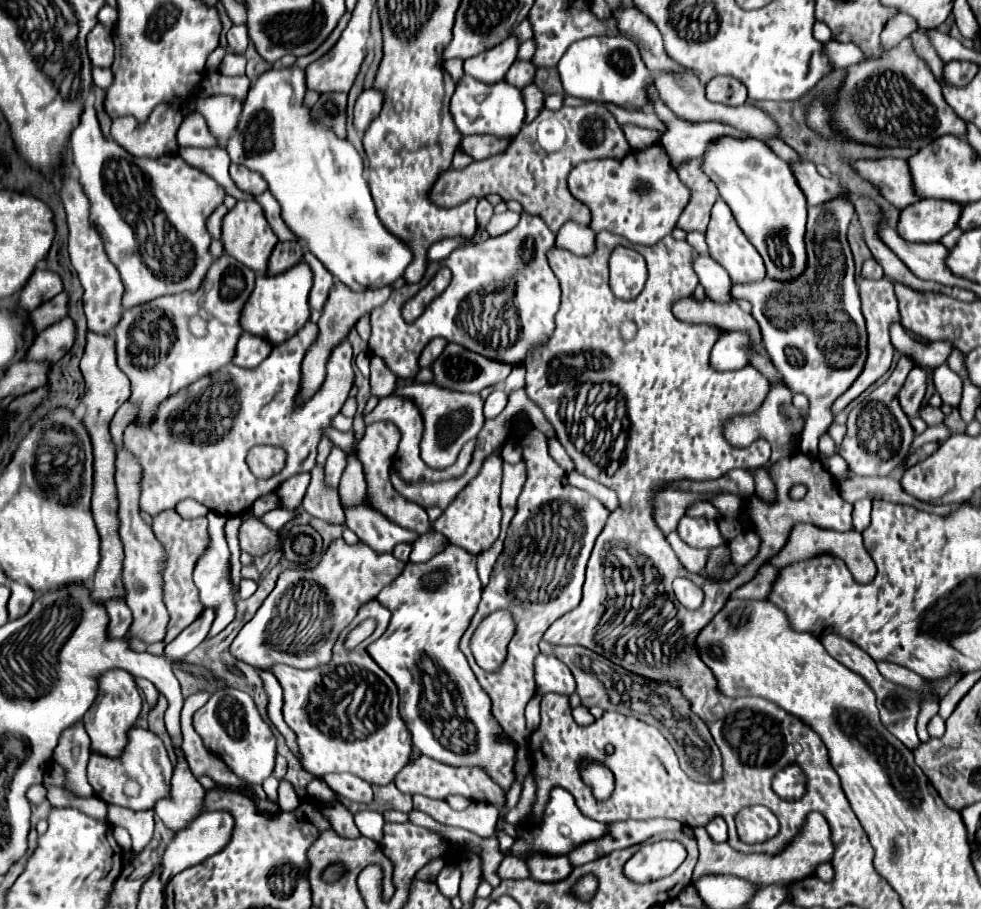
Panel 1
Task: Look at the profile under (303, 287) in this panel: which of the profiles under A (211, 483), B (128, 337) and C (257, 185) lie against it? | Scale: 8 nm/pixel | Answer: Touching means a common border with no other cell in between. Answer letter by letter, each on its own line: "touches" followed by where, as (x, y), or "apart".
A: touches (292, 335)
B: touches (245, 304)
C: apart

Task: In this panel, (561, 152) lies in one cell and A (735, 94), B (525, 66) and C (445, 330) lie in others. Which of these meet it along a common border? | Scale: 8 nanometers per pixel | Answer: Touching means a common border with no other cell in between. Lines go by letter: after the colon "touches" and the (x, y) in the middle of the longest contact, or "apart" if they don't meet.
A: apart
B: apart
C: touches (543, 220)

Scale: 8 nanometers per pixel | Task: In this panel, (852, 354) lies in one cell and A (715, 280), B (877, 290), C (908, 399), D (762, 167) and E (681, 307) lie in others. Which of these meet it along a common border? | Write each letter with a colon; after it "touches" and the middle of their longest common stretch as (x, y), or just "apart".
A: touches (728, 291)
B: touches (866, 346)
C: apart
D: touches (806, 254)
E: touches (760, 332)

